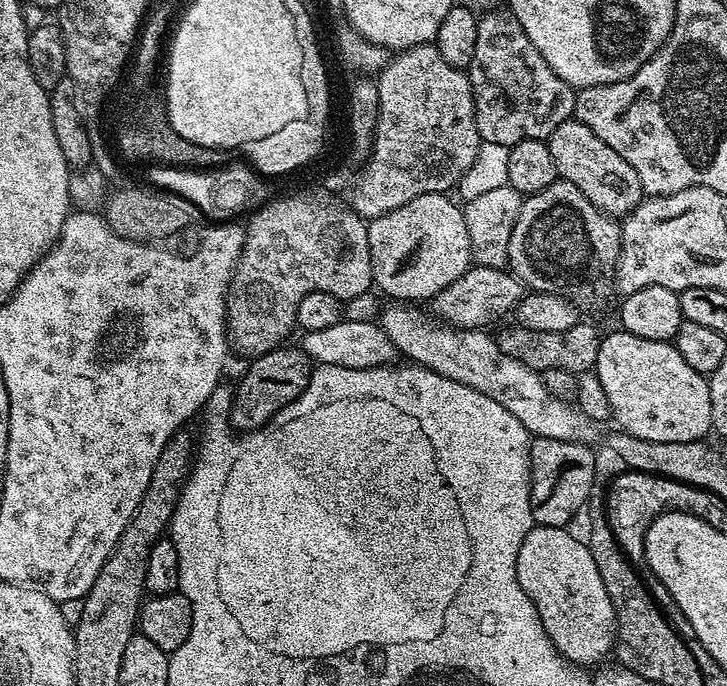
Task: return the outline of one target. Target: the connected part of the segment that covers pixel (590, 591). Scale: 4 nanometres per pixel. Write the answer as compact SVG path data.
M533 527L520 547L516 573L526 598L534 602L557 652L596 656L600 648L611 646L612 640L608 636L584 636L592 628L592 615L595 612L611 613L612 603L590 550L586 550L571 531Z

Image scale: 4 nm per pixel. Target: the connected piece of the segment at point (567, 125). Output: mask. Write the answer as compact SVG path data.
M575 119L562 122L547 141L550 158L554 158L556 175L561 181L573 184L594 207L608 216L627 218L645 199L635 170L614 150L610 150L593 132L581 126Z

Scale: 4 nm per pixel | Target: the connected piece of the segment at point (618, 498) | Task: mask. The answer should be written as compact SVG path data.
M658 474L642 476L632 484L614 487L605 497L605 516L611 526L615 540L628 560L634 564L644 560L644 533L647 526L664 511L687 512L688 506L694 506L692 492L696 488L686 482L670 479Z

